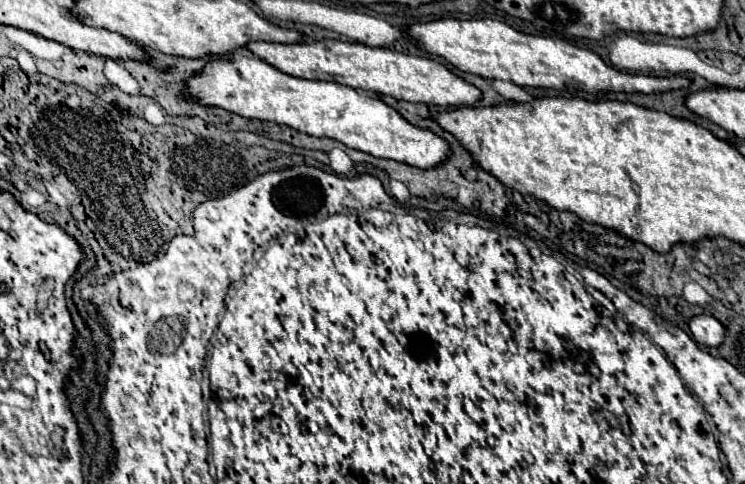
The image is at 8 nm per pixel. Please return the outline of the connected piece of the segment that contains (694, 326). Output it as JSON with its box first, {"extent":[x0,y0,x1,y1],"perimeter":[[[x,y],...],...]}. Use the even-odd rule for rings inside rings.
{"extent":[690,314,724,346],"perimeter":[[[700,314],[690,320],[690,332],[700,346],[720,346],[724,342],[724,326],[710,314]]]}

